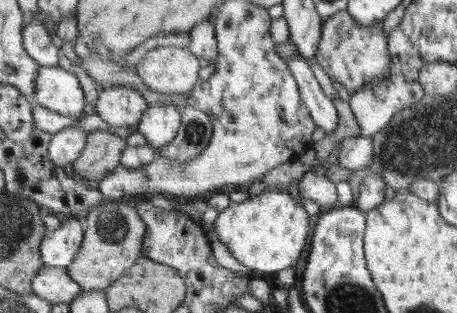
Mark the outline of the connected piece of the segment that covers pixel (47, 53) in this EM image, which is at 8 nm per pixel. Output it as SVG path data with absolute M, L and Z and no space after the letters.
M41 16L31 18L23 28L24 46L40 66L57 66L59 48L53 44Z

